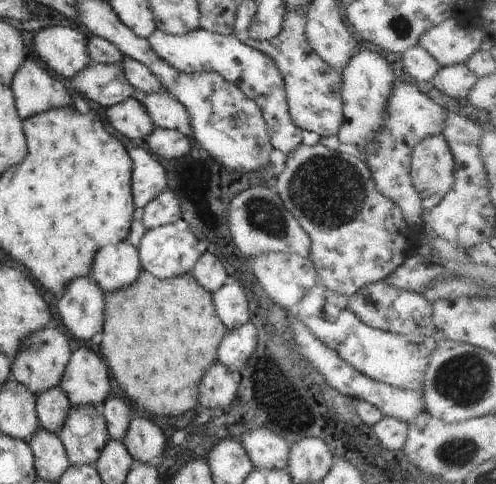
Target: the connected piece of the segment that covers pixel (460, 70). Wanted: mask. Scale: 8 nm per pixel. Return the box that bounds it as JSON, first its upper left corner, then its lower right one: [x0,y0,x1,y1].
[430,63,477,100]

